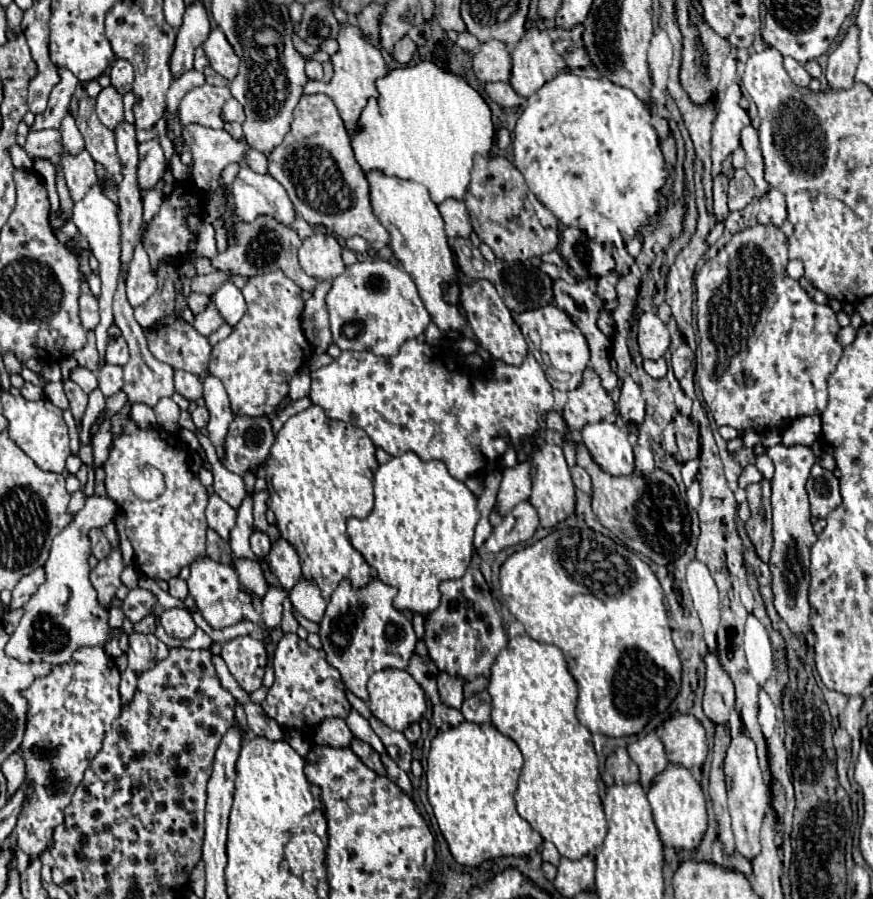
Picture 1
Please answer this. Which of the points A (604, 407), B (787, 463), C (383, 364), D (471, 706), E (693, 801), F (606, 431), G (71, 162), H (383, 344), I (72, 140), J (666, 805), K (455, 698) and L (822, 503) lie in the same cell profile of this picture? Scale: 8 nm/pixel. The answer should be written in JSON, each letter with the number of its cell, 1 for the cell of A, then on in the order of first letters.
{"A":1,"B":2,"C":3,"D":4,"E":5,"F":6,"G":7,"H":8,"I":9,"J":5,"K":10,"L":11}

